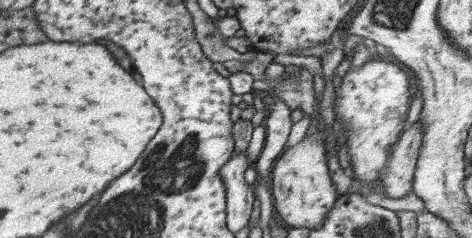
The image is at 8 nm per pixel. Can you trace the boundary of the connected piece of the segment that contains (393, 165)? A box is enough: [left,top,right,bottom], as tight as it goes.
[382,121,423,199]

